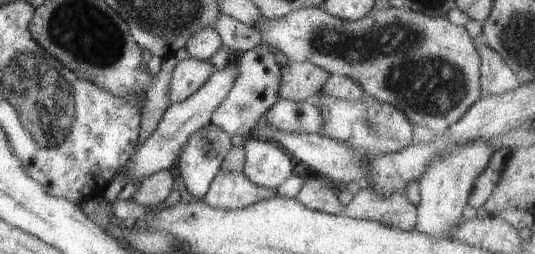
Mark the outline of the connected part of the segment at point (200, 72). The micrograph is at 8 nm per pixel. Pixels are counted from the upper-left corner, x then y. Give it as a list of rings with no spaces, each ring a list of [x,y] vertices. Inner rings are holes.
[[[189,57],[178,61],[172,73],[170,89],[168,89],[169,103],[190,97],[208,81],[214,72],[215,69],[210,60],[200,61]]]

